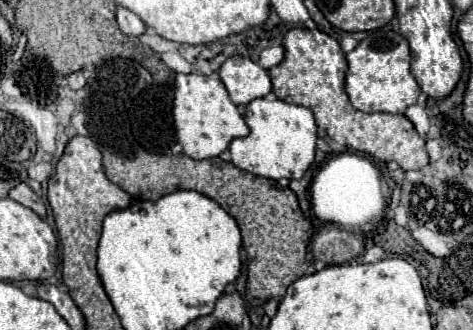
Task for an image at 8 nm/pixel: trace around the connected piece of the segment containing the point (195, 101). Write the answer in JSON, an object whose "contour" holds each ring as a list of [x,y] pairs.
{"contour":[[[189,73],[175,77],[175,101],[173,101],[173,121],[177,141],[183,147],[185,155],[191,159],[211,159],[219,157],[233,139],[249,135],[249,127],[241,117],[237,105],[229,99],[229,93],[221,79]]]}

